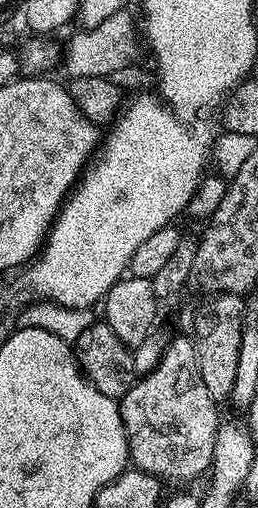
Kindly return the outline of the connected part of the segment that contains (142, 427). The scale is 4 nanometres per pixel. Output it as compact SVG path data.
M173 337L162 360L158 360L158 364L149 374L137 377L132 387L119 399L119 404L128 441L128 456L135 469L153 474L168 483L188 482L191 478L198 477L200 470L207 471L211 467L216 447L216 432L222 425L222 419L216 415L218 403L210 396L210 392L206 392L202 372L198 372L198 356L194 352L191 338Z

